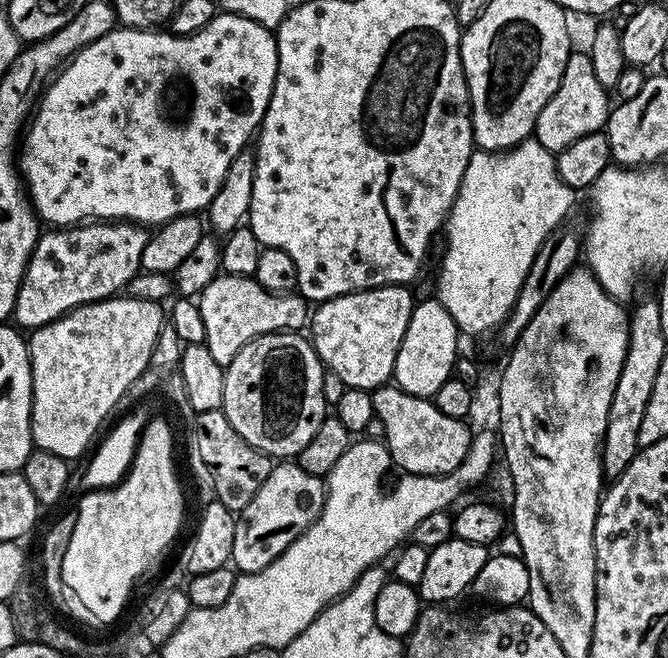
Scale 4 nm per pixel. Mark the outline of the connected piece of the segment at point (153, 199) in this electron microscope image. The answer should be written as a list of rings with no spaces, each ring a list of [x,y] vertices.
[[[221,11],[213,15],[202,30],[188,36],[177,36],[171,30],[145,30],[117,26],[102,34],[90,46],[75,52],[48,81],[22,136],[18,148],[18,167],[36,215],[45,225],[57,229],[79,226],[85,222],[131,222],[141,226],[159,226],[168,220],[189,214],[200,214],[222,186],[223,178],[238,153],[245,151],[244,144],[257,135],[264,122],[264,115],[276,81],[276,38],[273,29],[264,28],[245,16]]]

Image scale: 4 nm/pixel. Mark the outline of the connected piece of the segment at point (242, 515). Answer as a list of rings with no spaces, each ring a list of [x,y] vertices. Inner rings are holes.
[[[273,463],[266,482],[262,482],[262,486],[258,486],[258,494],[250,498],[250,506],[238,514],[231,558],[235,571],[243,574],[270,566],[274,558],[284,553],[286,546],[290,546],[319,518],[325,491],[325,481],[314,474],[306,474],[300,464]]]

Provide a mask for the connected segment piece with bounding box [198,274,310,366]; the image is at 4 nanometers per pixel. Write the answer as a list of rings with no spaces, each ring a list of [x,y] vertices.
[[[218,274],[202,290],[198,297],[200,313],[202,314],[202,326],[204,327],[204,345],[210,350],[210,355],[219,362],[227,365],[256,336],[265,336],[271,332],[300,332],[301,329],[309,323],[310,304],[303,296],[299,294],[281,294],[279,292],[268,292],[255,278],[250,276],[229,276],[227,274]]]

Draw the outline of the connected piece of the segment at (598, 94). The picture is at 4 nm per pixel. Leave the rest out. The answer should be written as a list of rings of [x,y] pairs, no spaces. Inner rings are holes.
[[[573,50],[568,56],[566,70],[562,70],[562,82],[558,82],[558,90],[554,90],[554,98],[550,98],[550,102],[542,106],[542,114],[538,114],[534,139],[555,154],[570,146],[570,142],[578,142],[578,138],[586,138],[586,134],[601,131],[608,122],[608,96],[609,89],[598,82],[594,62],[590,62],[587,51]]]

